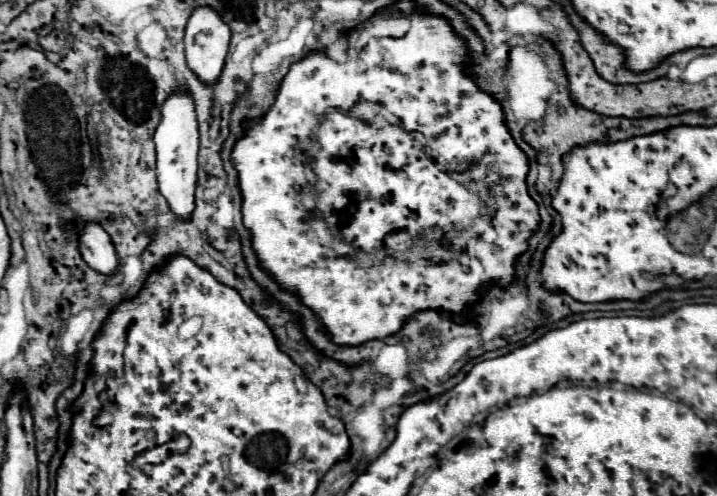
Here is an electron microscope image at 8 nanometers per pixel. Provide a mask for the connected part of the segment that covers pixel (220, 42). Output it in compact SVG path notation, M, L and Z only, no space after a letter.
M197 6L197 10L193 10L185 28L185 54L187 54L187 66L205 84L213 84L221 74L223 62L229 50L229 40L231 40L231 30L217 14L217 10L213 10L211 6Z

